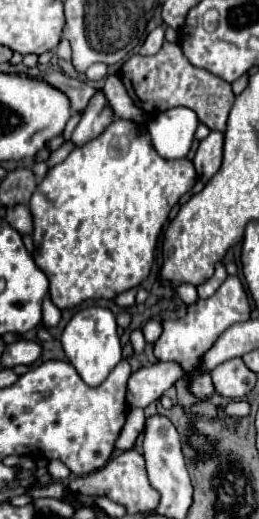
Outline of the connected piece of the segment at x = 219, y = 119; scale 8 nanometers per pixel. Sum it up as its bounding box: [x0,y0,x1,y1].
[118,42,236,132]

